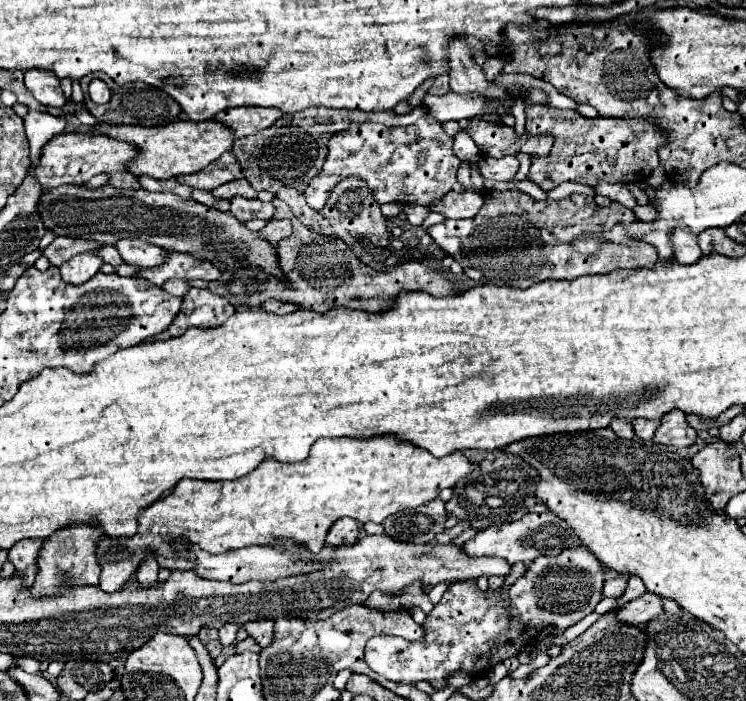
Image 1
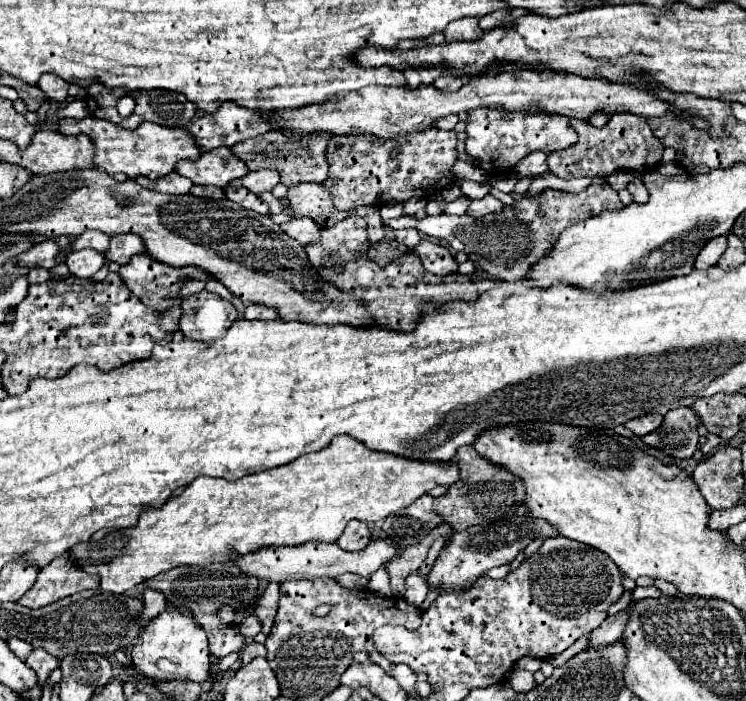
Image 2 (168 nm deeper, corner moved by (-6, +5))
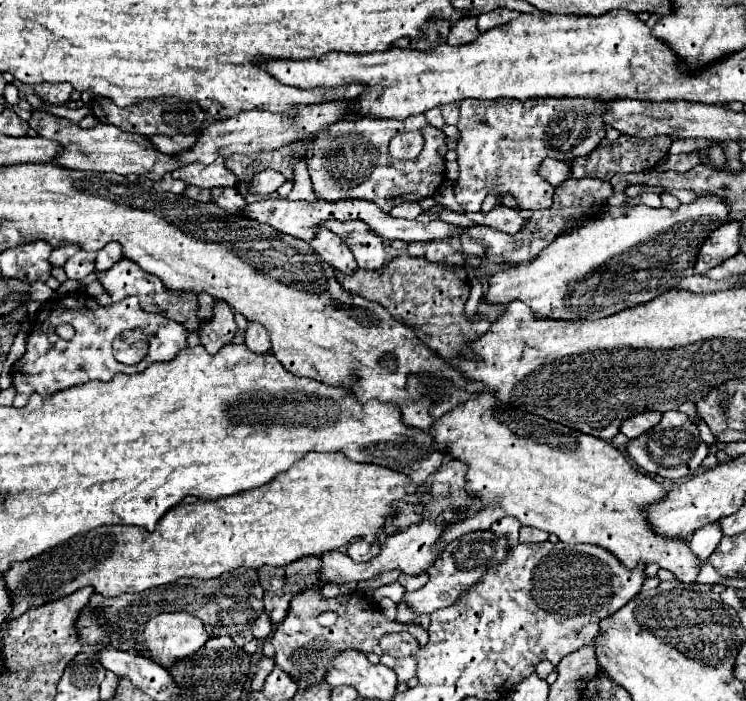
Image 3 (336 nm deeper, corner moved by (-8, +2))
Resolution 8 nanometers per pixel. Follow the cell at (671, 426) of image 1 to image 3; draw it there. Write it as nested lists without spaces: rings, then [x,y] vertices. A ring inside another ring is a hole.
[[[665,412],[659,424],[655,424],[645,434],[629,440],[625,448],[639,468],[643,468],[649,474],[657,474],[661,478],[671,480],[691,476],[701,466],[703,458],[709,454],[709,446],[701,440],[697,426],[689,420],[687,414],[681,412]]]

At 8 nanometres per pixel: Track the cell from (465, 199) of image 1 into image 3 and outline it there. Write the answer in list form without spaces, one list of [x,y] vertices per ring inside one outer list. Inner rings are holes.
[[[495,206],[487,214],[475,212],[475,214],[467,214],[467,216],[479,226],[489,226],[489,228],[495,228],[505,234],[517,234],[527,224],[527,218],[521,218],[517,210],[511,210],[507,206]]]

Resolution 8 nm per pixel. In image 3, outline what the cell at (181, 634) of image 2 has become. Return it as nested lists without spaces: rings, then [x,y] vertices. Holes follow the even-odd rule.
[[[187,612],[159,614],[143,628],[143,642],[151,652],[151,660],[171,666],[177,658],[187,658],[209,640],[203,622]]]

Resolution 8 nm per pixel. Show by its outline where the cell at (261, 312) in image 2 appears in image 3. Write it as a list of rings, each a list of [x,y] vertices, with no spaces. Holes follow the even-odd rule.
[[[249,322],[249,328],[245,332],[245,346],[255,354],[267,354],[271,344],[269,334],[265,334],[265,328],[257,326],[255,322]]]

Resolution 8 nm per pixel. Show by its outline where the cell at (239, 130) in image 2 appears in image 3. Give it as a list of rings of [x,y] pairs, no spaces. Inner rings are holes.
[[[155,134],[147,138],[155,150],[163,152],[163,154],[175,154],[181,150],[187,150],[189,146],[193,146],[193,140],[197,140],[197,136],[189,134],[173,134],[173,136],[165,136],[165,134]]]

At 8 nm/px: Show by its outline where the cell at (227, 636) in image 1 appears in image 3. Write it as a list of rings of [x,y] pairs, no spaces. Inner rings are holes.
[[[263,612],[263,614],[255,620],[255,624],[253,624],[253,636],[255,636],[257,640],[265,640],[271,632],[273,632],[273,626],[271,626],[269,614]]]

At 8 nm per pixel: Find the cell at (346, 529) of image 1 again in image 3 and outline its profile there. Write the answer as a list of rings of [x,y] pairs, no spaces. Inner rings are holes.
[[[361,538],[361,540],[355,540],[355,542],[349,546],[349,552],[347,552],[347,554],[349,554],[355,562],[367,562],[367,560],[379,556],[379,552],[381,552],[379,546],[369,544],[369,542],[365,542],[365,540]]]

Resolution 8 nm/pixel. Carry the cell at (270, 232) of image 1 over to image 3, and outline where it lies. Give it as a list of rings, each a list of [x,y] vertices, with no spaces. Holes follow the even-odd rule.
[[[327,228],[319,230],[317,238],[315,238],[315,242],[311,242],[311,246],[325,262],[329,262],[341,274],[353,274],[357,270],[357,262],[355,262],[351,250],[331,230],[327,230]]]

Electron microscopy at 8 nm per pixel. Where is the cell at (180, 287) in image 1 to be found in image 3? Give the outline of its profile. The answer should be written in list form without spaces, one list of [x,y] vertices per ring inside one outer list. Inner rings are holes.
[[[199,294],[197,302],[199,302],[199,310],[197,310],[199,322],[211,320],[213,318],[213,298],[209,298],[209,294]]]

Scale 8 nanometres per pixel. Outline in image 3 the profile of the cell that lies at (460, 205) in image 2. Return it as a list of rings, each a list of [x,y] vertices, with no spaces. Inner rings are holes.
[[[501,98],[497,102],[461,102],[459,104],[459,142],[457,142],[457,162],[459,162],[459,178],[453,186],[457,202],[465,208],[465,212],[479,212],[487,194],[505,196],[511,194],[519,208],[525,210],[545,210],[551,206],[553,188],[539,178],[537,170],[545,158],[573,160],[577,156],[585,156],[597,148],[597,144],[605,138],[605,114],[607,106],[601,100],[591,98],[547,98],[545,102],[513,102],[509,98]]]

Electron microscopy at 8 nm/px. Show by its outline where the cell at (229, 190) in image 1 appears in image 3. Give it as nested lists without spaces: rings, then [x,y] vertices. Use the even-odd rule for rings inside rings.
[[[263,170],[261,174],[257,174],[255,178],[253,178],[253,182],[251,182],[251,186],[249,186],[249,192],[251,194],[261,194],[261,196],[265,196],[265,194],[271,194],[271,192],[277,192],[277,188],[279,186],[283,186],[285,184],[285,176],[281,174],[281,172],[277,172],[277,170]]]

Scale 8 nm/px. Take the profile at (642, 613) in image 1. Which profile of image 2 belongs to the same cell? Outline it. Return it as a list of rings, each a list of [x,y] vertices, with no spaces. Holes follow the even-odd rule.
[[[629,607],[615,613],[615,615],[609,615],[601,627],[597,627],[595,631],[591,631],[591,647],[597,647],[597,645],[603,645],[603,643],[613,643],[613,641],[619,641],[625,627],[627,627],[627,621],[629,621]]]

